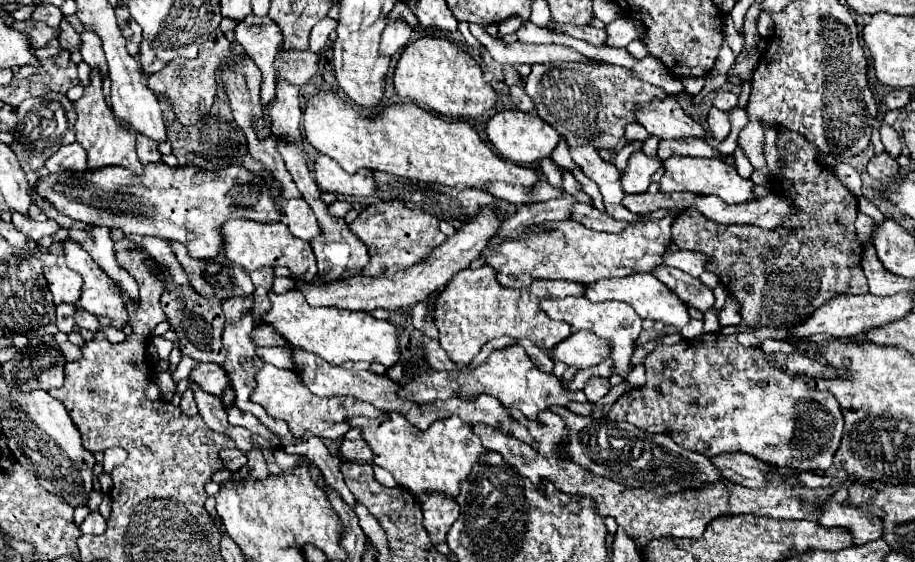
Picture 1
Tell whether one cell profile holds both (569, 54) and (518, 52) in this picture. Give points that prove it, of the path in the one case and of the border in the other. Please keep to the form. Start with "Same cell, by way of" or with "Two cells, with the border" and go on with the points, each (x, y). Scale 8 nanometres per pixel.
Same cell, by way of (544, 52)

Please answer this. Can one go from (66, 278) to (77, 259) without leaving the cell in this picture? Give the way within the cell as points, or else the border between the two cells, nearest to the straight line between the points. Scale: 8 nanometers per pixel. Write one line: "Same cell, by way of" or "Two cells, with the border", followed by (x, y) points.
Two cells, with the border (62, 255), (63, 258), (65, 258), (66, 265), (70, 269), (77, 271), (82, 276), (83, 279), (81, 297), (78, 306)

